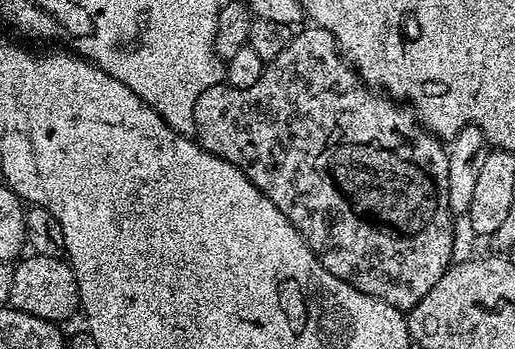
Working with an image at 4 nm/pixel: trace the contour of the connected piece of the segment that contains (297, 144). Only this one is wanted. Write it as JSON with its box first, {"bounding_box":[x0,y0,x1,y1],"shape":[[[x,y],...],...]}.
{"bounding_box":[194,26,456,314],"shape":[[[317,26],[309,27],[303,27],[298,30],[303,32],[295,31],[291,35],[288,46],[284,46],[284,50],[276,54],[276,58],[268,61],[263,67],[259,81],[248,86],[248,90],[231,88],[225,82],[204,90],[204,94],[200,94],[196,102],[194,136],[204,150],[232,162],[232,166],[241,170],[269,198],[272,206],[276,206],[276,210],[280,210],[280,214],[284,214],[284,218],[288,218],[288,222],[296,226],[298,233],[306,239],[310,249],[318,256],[319,262],[329,272],[336,274],[336,278],[348,282],[348,286],[372,298],[380,298],[380,302],[388,302],[388,306],[398,308],[404,314],[409,313],[410,309],[416,306],[416,302],[420,302],[420,298],[424,298],[424,294],[428,294],[428,290],[432,290],[432,286],[436,286],[436,282],[444,278],[452,263],[456,217],[448,206],[447,145],[424,128],[413,111],[401,112],[397,103],[391,102],[385,95],[365,84],[357,72],[346,63],[346,59],[338,50],[336,38],[332,38],[328,30]]]}

